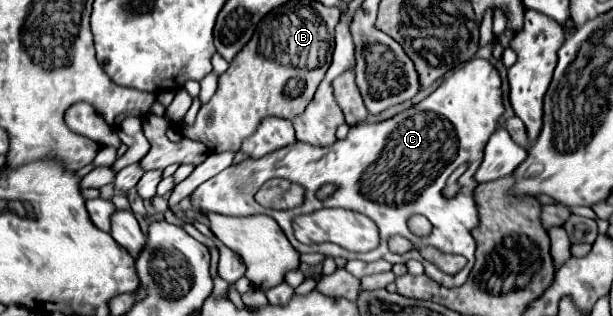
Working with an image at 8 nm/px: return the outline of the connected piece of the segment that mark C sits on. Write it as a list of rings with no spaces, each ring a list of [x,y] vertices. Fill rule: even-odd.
[[[472,59],[462,69],[444,79],[444,83],[430,97],[394,115],[392,119],[380,123],[360,123],[356,127],[351,127],[346,139],[338,139],[330,147],[312,147],[306,143],[294,143],[276,149],[260,159],[244,159],[240,163],[232,163],[212,179],[204,181],[190,195],[190,201],[192,207],[200,209],[202,213],[220,213],[230,217],[268,215],[280,225],[280,229],[286,233],[288,241],[298,253],[322,253],[328,257],[346,257],[360,261],[386,259],[390,263],[408,263],[410,259],[418,259],[424,265],[426,275],[432,277],[436,283],[444,287],[460,287],[466,283],[476,259],[474,257],[476,243],[470,233],[478,223],[476,203],[472,199],[476,181],[472,179],[472,175],[482,159],[484,145],[496,131],[502,113],[504,105],[502,105],[498,71],[486,59]],[[464,163],[468,165],[468,169],[458,179],[460,191],[452,199],[444,199],[440,191],[448,175]],[[272,177],[282,177],[288,179],[290,183],[304,187],[304,203],[300,207],[286,211],[260,207],[254,201],[254,193],[266,179]],[[322,185],[336,185],[336,191],[326,199],[318,199],[316,191]],[[324,207],[352,209],[370,217],[380,231],[380,245],[368,253],[352,253],[332,243],[300,245],[292,235],[292,219],[296,215],[312,213]],[[412,215],[424,215],[432,223],[430,235],[418,237],[408,229],[406,223]],[[392,235],[402,235],[416,245],[420,243],[432,245],[442,253],[464,255],[468,263],[460,273],[448,275],[434,263],[422,259],[416,249],[404,255],[390,253],[386,241]]]

